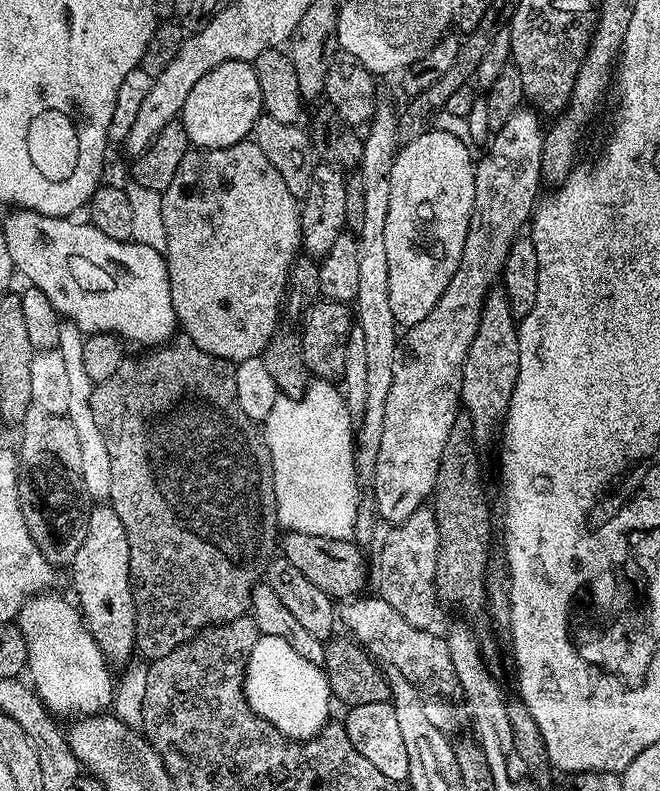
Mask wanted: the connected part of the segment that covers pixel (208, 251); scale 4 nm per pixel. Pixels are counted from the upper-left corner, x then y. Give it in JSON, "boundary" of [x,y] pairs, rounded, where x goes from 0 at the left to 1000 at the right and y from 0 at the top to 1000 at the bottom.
{"boundary":[[[380,176],[341,187],[288,190],[242,248],[252,293],[245,322],[255,334],[258,382],[271,418],[300,442],[338,455],[362,458],[394,450],[426,408],[436,348],[458,314],[455,253],[439,245],[427,220]]]}

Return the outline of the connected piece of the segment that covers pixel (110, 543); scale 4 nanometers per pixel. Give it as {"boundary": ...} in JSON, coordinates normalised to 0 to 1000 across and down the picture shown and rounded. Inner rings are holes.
{"boundary":[[[145,640],[135,646],[130,680],[124,680],[124,692],[112,700],[106,714],[109,743],[115,747],[114,762],[133,791],[135,802],[148,812],[155,827],[170,837],[202,833],[206,824],[206,767],[200,755],[197,731],[197,685],[191,685],[191,670],[185,670],[185,655],[179,655],[168,640]]]}

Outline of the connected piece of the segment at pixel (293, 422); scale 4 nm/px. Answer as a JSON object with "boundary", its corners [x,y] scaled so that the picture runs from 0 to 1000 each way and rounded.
{"boundary":[[[474,479],[459,501],[420,499],[415,516],[397,534],[400,556],[412,580],[418,656],[426,669],[494,681],[529,681],[538,674],[539,656],[548,641],[539,633],[539,578],[536,531],[527,522],[517,492],[495,480]]]}

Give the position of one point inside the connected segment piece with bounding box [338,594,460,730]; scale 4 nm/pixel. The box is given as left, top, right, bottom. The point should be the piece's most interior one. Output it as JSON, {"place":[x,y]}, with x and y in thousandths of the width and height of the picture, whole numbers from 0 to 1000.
{"place":[642,833]}

